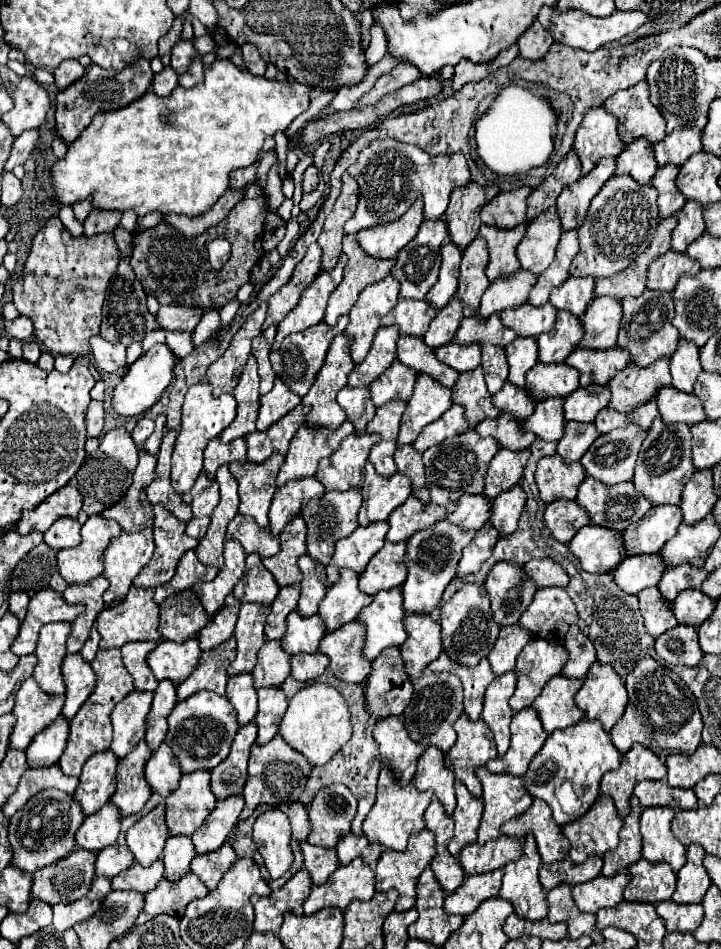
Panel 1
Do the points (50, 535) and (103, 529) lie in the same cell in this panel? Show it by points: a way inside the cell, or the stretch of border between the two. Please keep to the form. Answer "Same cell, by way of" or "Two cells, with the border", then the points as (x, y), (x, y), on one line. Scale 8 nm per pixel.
Two cells, with the border (58, 551), (62, 549), (74, 548), (79, 546), (82, 540), (82, 525)

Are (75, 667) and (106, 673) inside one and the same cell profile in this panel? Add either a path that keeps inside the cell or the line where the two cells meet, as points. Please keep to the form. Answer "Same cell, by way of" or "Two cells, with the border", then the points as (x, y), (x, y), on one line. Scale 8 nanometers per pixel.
Two cells, with the border (68, 721), (75, 717), (79, 708), (93, 693), (96, 676), (90, 663)

